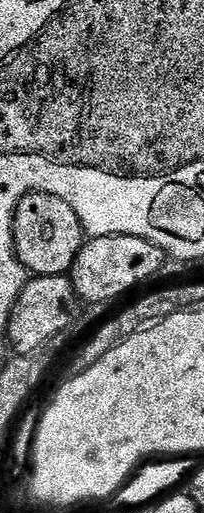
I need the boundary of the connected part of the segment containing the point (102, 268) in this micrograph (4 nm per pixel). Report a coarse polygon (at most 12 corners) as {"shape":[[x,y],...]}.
{"shape":[[140,236],[83,241],[68,277],[86,302],[158,278],[166,251]]}

